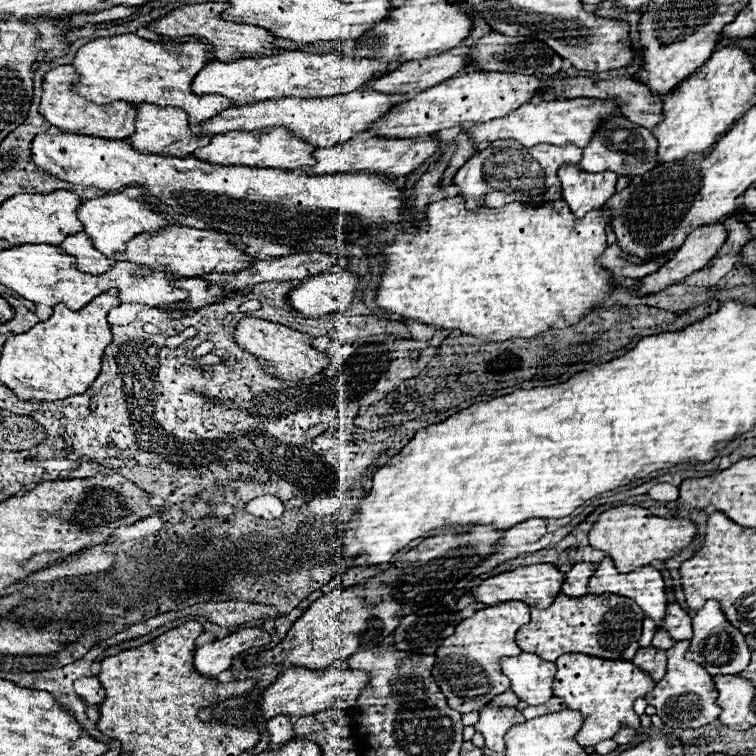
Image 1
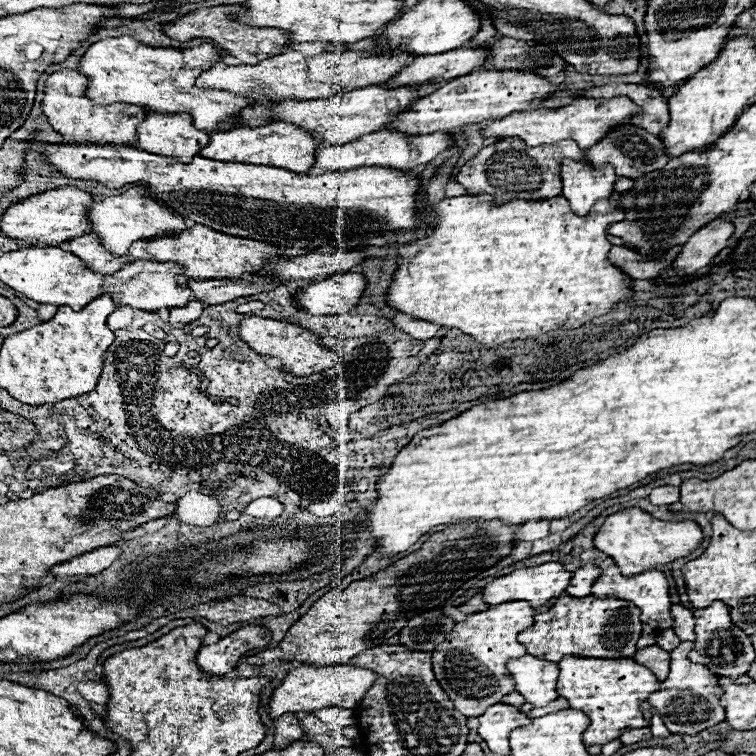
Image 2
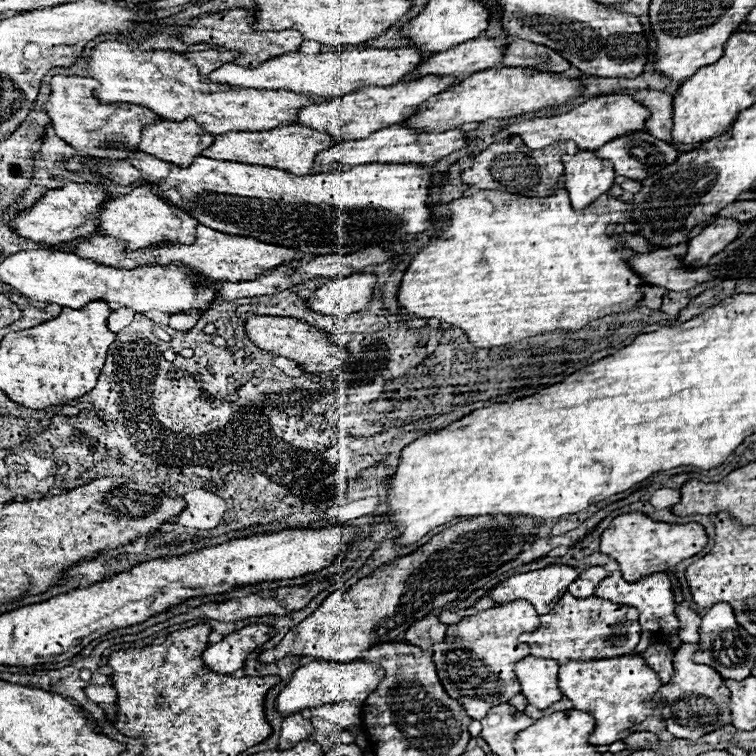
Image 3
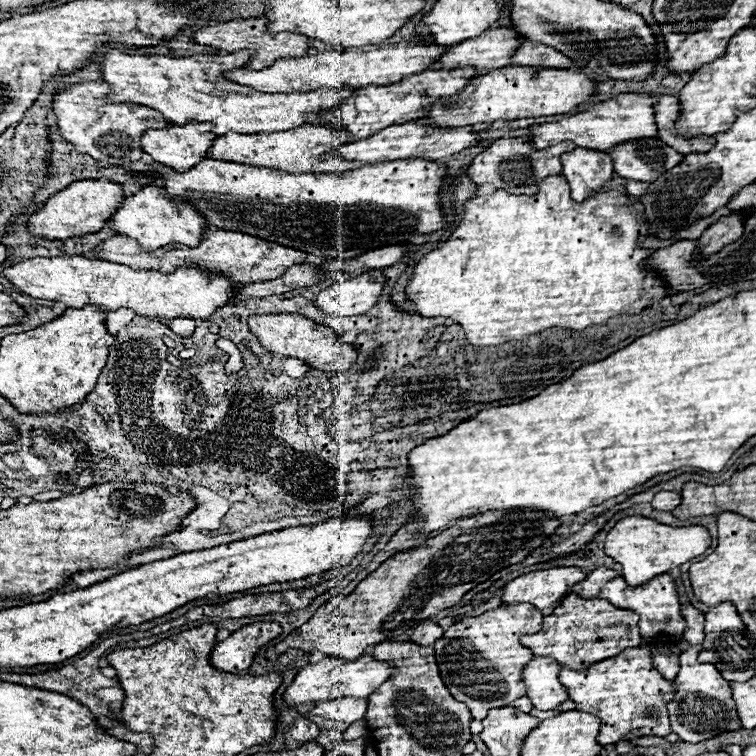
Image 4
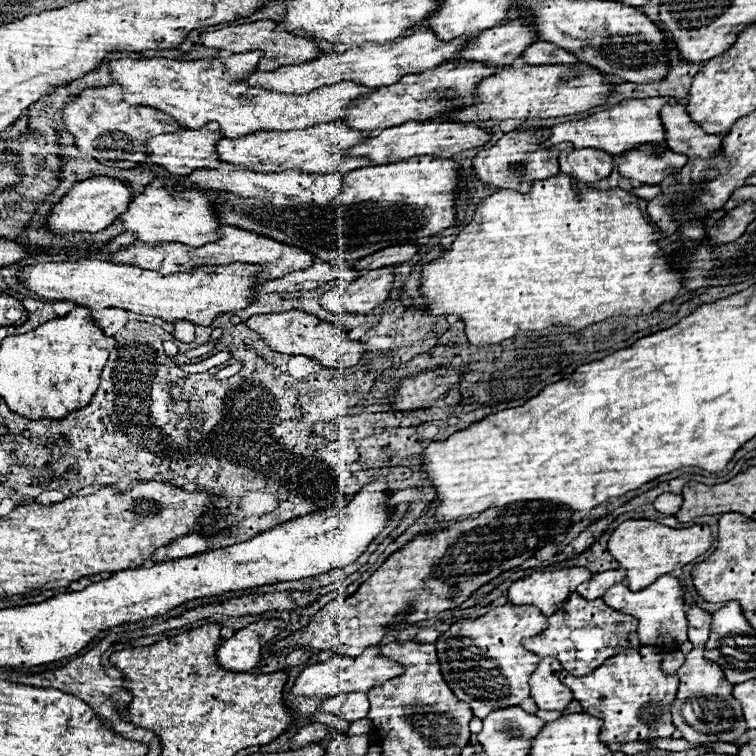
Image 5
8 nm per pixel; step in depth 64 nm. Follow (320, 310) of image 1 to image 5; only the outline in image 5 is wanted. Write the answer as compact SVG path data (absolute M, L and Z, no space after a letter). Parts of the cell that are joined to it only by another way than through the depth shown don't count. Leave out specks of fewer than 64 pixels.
M378 268L362 274L348 286L334 286L320 296L320 306L330 314L368 314L380 306L392 288L394 274L390 268Z

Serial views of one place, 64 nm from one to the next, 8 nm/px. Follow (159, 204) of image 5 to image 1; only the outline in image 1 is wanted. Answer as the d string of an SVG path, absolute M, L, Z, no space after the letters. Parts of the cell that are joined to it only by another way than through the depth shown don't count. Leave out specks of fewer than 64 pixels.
M126 188L124 192L112 196L84 200L78 208L78 218L82 220L84 234L92 240L94 248L98 248L106 256L114 252L122 252L122 244L126 244L126 240L130 240L130 236L136 236L138 232L152 232L172 224L164 216L154 212L150 204L144 202L140 188Z

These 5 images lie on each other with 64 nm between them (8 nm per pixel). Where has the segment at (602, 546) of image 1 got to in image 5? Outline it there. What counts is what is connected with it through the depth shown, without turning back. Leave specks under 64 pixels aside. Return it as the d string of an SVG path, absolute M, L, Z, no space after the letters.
M626 520L622 522L608 540L608 552L626 570L630 590L642 590L652 584L658 576L670 574L702 556L712 546L712 534L708 526L696 524L690 528L670 528L656 520Z

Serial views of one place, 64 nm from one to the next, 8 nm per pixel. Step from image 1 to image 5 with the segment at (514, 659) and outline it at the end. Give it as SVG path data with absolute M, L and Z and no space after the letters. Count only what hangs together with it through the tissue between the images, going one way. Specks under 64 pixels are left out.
M542 658L530 674L530 698L540 710L564 710L574 700L570 688L558 680L560 672L558 660Z

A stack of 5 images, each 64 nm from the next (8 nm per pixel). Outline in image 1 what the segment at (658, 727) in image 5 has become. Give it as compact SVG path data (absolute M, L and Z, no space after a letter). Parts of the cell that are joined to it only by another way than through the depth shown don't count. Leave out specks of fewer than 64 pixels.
M570 652L556 660L556 676L552 682L552 694L562 698L566 708L582 712L584 724L574 736L580 746L596 746L602 740L610 740L622 728L638 728L640 720L632 708L634 700L644 698L652 688L652 678L632 662L598 660L580 652Z

